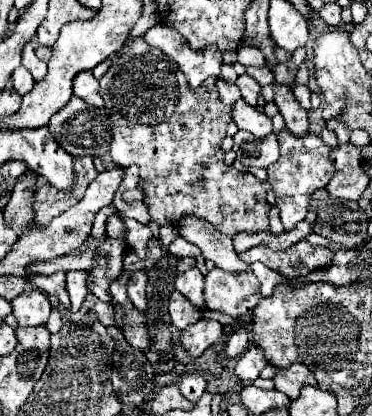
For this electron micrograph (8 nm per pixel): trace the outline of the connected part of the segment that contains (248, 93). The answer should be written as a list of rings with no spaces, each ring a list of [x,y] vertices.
[[[245,73],[245,75],[239,75],[239,77],[237,77],[235,85],[241,89],[243,99],[247,99],[247,103],[251,103],[251,105],[255,107],[255,105],[257,105],[257,95],[261,93],[259,83],[257,83],[255,79],[251,79],[251,77]]]

